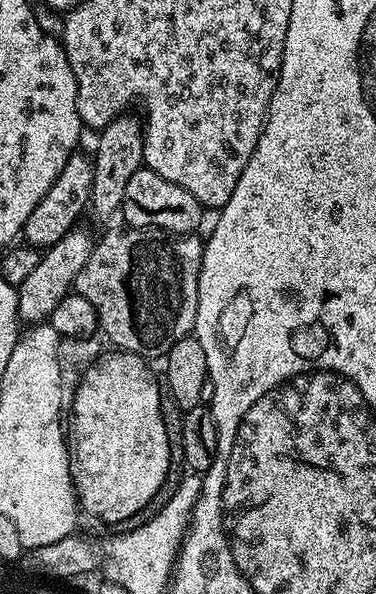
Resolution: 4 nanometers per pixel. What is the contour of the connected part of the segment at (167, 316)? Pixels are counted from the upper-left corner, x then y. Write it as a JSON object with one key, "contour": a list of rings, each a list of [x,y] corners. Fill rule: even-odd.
{"contour":[[[131,226],[112,228],[97,239],[82,274],[74,285],[75,295],[86,298],[96,311],[99,331],[108,335],[109,345],[121,352],[133,352],[145,358],[163,357],[182,337],[196,326],[198,278],[202,270],[204,240],[196,234],[169,234]]]}

